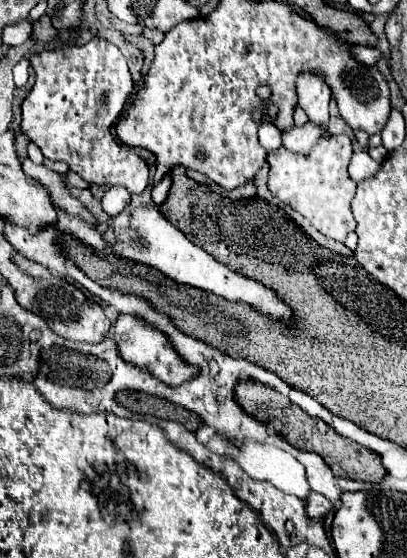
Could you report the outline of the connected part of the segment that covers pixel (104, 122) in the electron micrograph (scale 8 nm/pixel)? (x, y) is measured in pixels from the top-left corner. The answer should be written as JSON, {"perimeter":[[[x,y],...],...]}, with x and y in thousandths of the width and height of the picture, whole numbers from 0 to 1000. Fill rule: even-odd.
{"perimeter":[[[224,72],[209,82],[155,82],[86,97],[76,104],[76,118],[91,129],[91,143],[52,190],[57,240],[101,265],[111,283],[165,290],[170,305],[189,308],[214,330],[302,333],[317,344],[351,344],[366,333],[361,290],[322,262],[287,254],[287,240],[278,240],[283,219],[297,211],[297,201],[312,197],[332,165],[317,118],[297,90],[263,72]]]}

